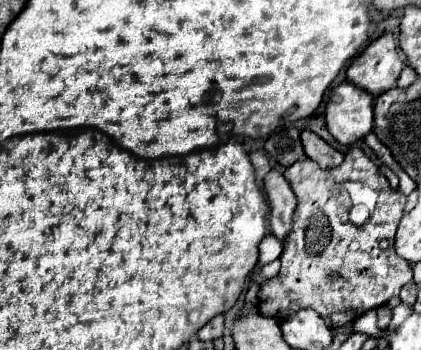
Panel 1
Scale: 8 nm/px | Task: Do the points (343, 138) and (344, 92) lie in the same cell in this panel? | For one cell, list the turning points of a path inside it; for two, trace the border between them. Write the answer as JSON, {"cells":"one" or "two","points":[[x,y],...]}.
{"cells":"one","points":[[343,105]]}

